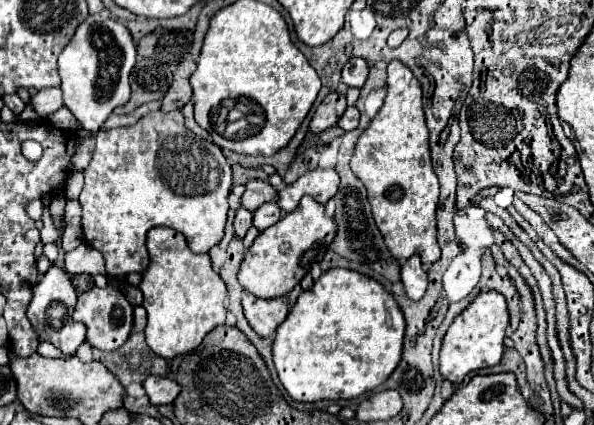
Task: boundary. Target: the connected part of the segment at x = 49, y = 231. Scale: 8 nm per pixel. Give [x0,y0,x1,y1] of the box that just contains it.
[41,196,59,244]

